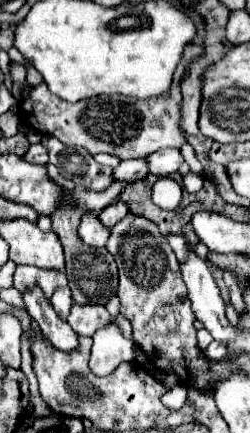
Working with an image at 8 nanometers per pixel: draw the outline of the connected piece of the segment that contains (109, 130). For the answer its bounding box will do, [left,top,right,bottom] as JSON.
[20,36,204,160]

